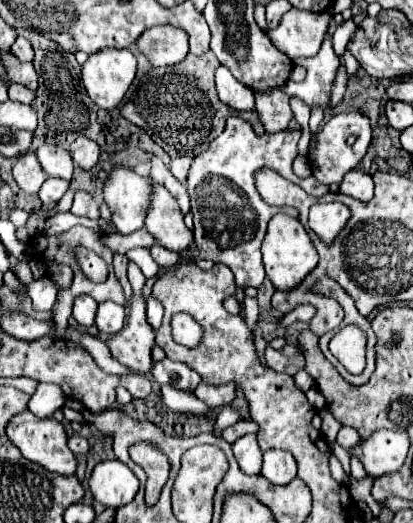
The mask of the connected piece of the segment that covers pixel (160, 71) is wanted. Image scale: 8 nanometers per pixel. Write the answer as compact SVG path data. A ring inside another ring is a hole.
M207 52L203 56L187 54L187 58L173 68L153 68L149 70L135 90L131 90L127 102L121 106L121 116L131 124L143 128L169 156L175 154L191 154L197 156L199 152L207 150L209 142L221 134L225 120L229 116L245 118L257 134L263 134L265 128L259 120L255 110L239 112L223 104L215 90L213 74L219 66L215 54Z

